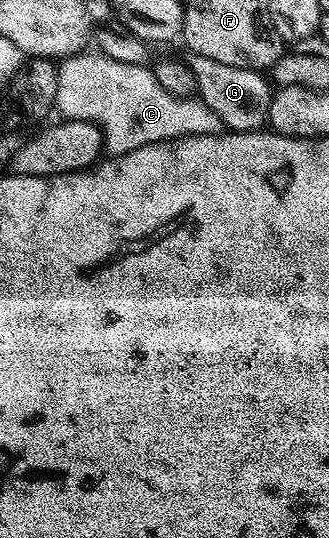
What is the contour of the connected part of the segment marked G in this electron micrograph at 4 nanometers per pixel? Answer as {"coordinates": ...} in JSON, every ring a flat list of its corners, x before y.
{"coordinates":[[193,56,191,67,197,76,197,96,208,108,213,110,221,119,222,125,230,132,256,132,266,127,269,118,269,103,273,97,270,81,264,80,260,71,252,68,240,68,239,66,227,66,223,62,215,62,215,58,203,58]]}

